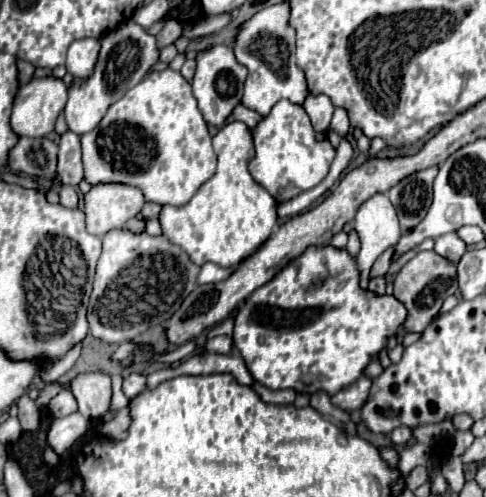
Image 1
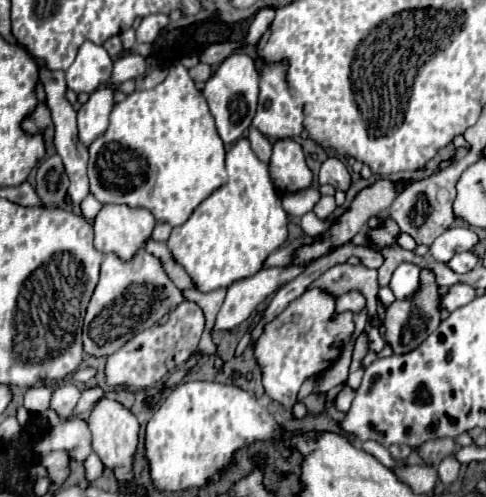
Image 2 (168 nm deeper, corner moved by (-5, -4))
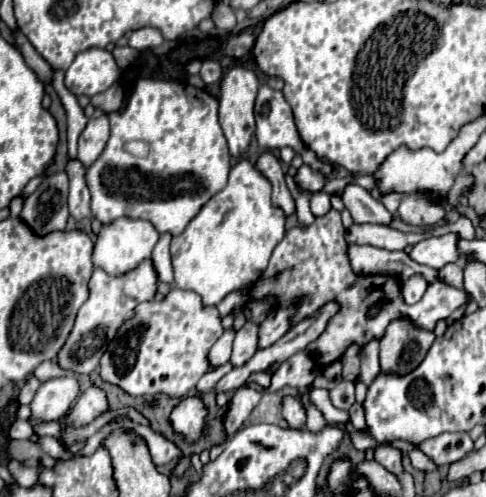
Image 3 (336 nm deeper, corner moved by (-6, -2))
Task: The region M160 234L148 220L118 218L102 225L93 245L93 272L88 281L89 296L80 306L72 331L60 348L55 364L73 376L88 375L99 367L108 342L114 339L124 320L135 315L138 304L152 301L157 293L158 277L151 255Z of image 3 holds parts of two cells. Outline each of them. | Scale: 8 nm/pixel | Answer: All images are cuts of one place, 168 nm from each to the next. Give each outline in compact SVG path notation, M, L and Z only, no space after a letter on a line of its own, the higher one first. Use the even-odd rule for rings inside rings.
M128 217L118 218L111 224L102 225L98 239L93 245L93 267L100 267L110 276L122 276L131 272L144 260L151 259L160 234L148 220L131 219Z
M151 259L144 260L131 272L122 276L110 276L102 268L93 267L88 281L89 296L86 302L80 306L72 331L68 334L63 348L60 348L55 358L55 364L73 376L92 373L99 367L108 342L114 339L116 331L119 331L119 326L123 324L124 320L135 315L138 304L152 301L155 298L158 282Z

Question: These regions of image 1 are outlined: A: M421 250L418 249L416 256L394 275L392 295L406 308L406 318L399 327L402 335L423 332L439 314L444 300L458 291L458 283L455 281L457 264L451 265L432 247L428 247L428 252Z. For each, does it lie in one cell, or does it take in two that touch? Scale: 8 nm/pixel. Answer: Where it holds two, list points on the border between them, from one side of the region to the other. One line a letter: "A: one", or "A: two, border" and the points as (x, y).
A: one

